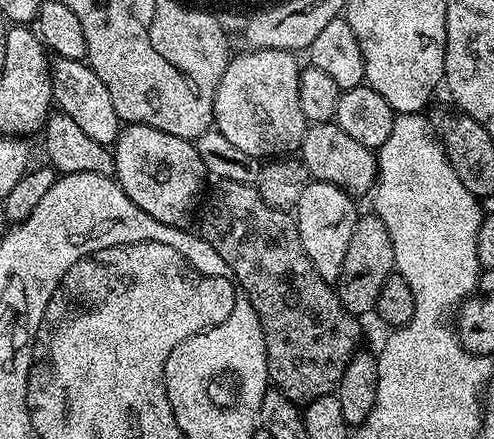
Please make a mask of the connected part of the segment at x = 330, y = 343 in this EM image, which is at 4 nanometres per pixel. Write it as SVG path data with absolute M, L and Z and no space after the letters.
M222 179L215 185L217 187L212 192L207 192L208 200L207 195L203 200L198 215L198 231L206 241L210 241L210 245L214 245L214 249L218 249L218 254L229 265L240 288L248 294L250 305L260 317L266 341L264 358L268 360L271 386L297 405L307 405L318 397L333 394L342 381L346 365L361 346L361 320L345 309L333 284L327 283L318 269L314 269L314 261L310 261L302 245L296 220L287 210L268 205L253 184Z

